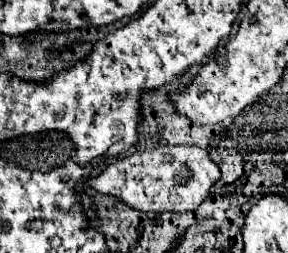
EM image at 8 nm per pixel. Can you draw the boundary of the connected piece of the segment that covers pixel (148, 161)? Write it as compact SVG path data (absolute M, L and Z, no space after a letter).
M173 145L139 151L119 159L111 163L101 175L87 179L87 185L103 195L119 199L127 207L145 213L187 213L195 211L213 193L213 185L219 179L221 171L209 159L205 149L195 145Z

